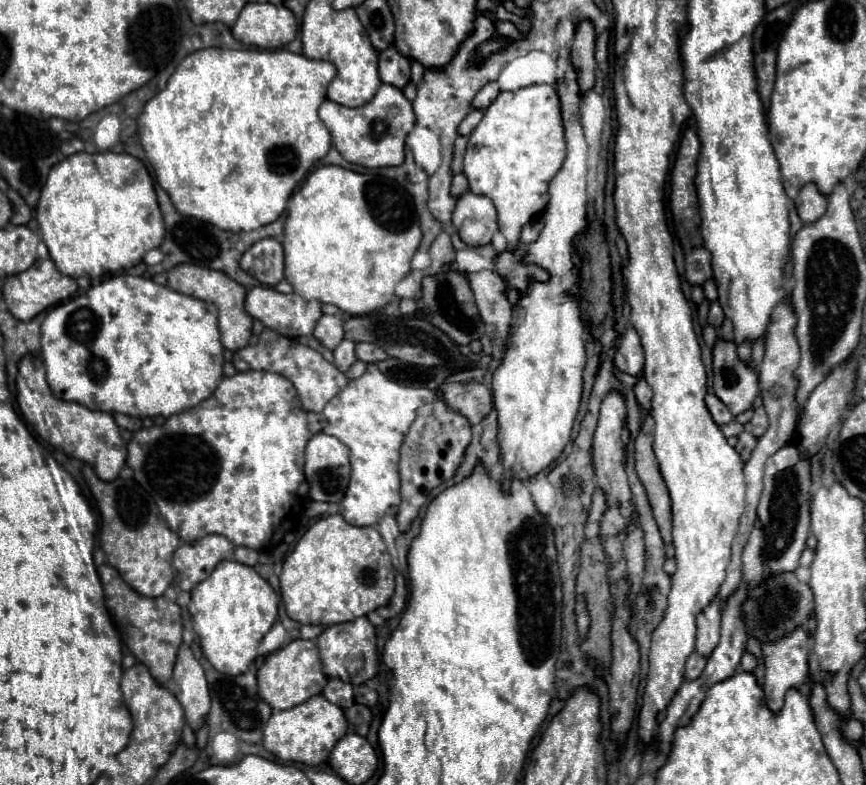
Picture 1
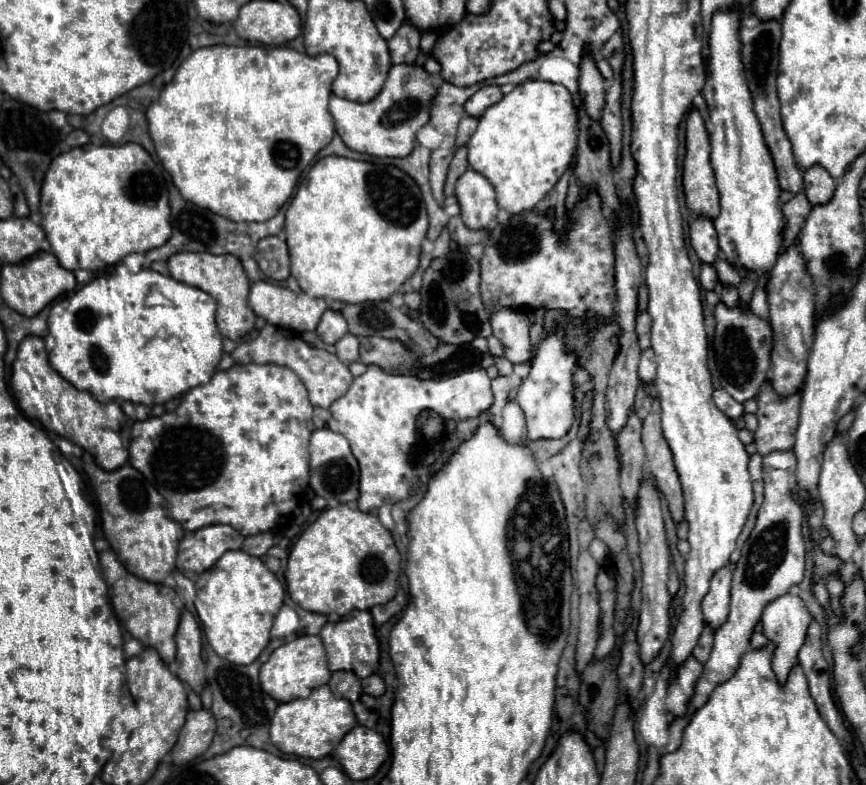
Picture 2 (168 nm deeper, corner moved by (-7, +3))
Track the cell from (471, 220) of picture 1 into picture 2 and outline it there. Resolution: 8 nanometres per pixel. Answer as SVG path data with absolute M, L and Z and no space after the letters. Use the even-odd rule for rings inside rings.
M468 168L456 182L456 198L462 208L462 222L470 230L488 228L498 216L496 192L492 184L482 176Z

